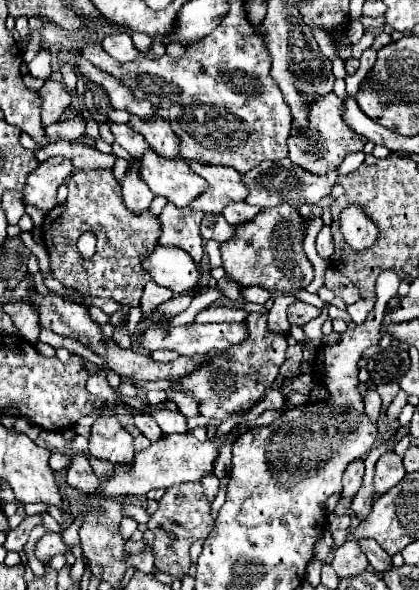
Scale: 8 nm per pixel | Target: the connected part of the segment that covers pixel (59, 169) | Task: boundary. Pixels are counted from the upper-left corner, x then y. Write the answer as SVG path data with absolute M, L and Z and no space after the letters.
M51 157L51 159L39 163L37 169L31 171L31 175L27 177L27 187L23 189L23 199L25 199L25 203L27 203L27 205L35 205L35 207L39 207L43 213L51 211L51 207L57 205L55 195L57 195L59 185L61 185L61 183L63 183L71 173L73 173L73 163L71 163L69 159Z

